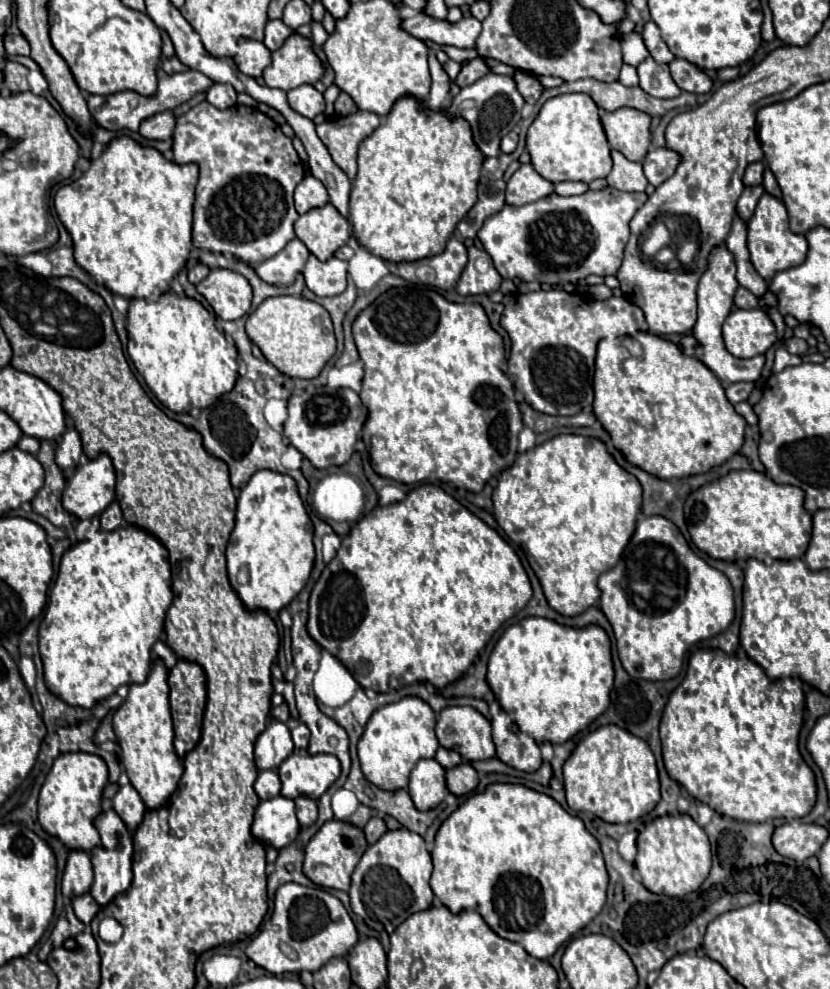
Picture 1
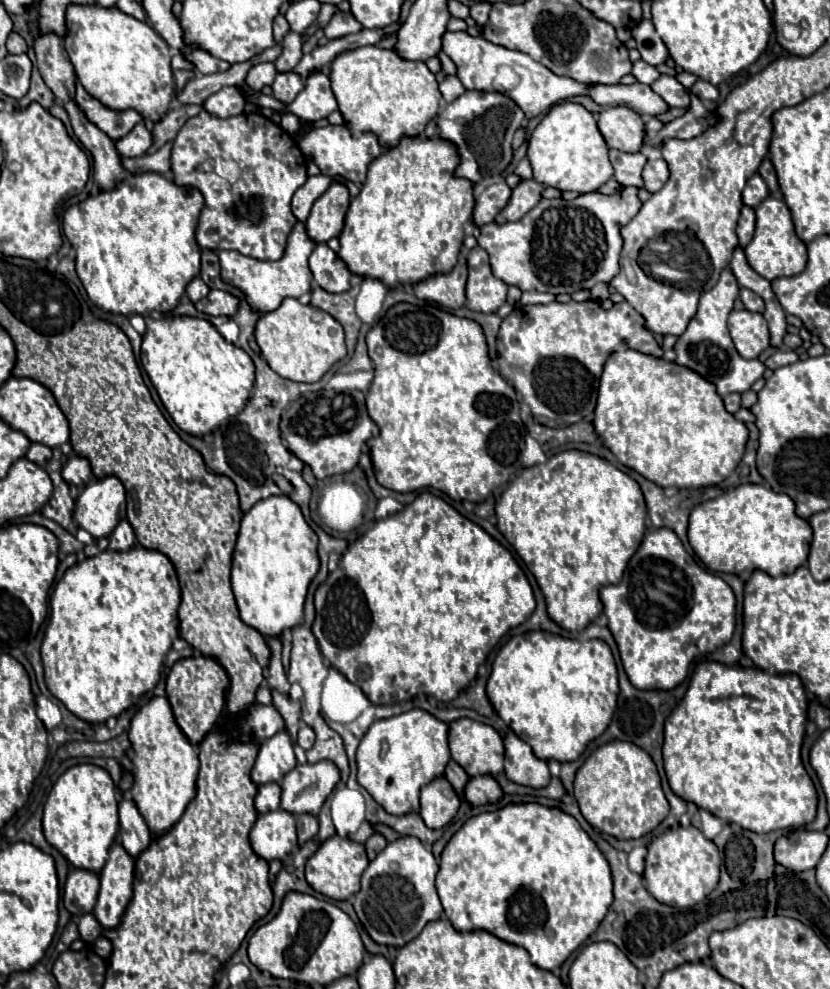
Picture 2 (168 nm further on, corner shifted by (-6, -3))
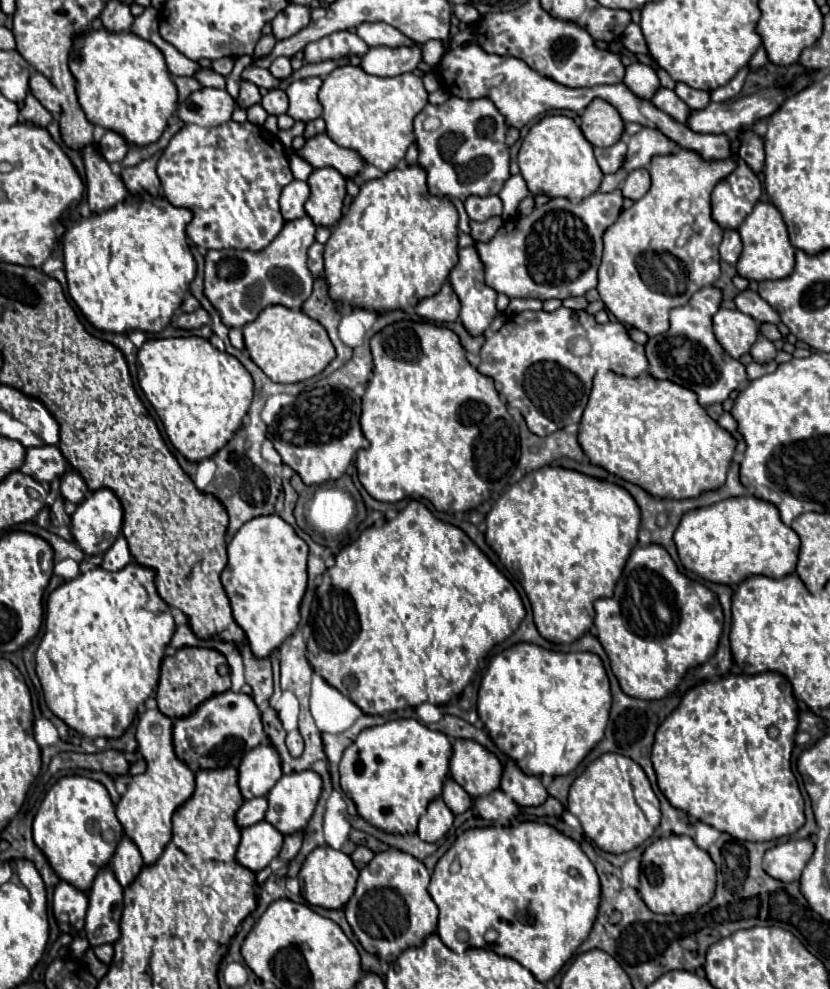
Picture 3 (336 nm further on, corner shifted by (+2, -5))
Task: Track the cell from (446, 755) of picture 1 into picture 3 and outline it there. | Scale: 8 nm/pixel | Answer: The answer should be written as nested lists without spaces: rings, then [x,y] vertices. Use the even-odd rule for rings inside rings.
[[[450,776],[444,782],[444,790],[442,790],[442,800],[446,802],[446,806],[454,812],[454,814],[462,814],[472,806],[472,798],[468,796],[468,792],[454,782]]]

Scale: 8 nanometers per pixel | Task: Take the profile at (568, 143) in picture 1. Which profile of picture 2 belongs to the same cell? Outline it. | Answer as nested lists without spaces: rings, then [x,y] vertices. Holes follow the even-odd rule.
[[[560,102],[542,118],[528,142],[528,160],[534,170],[534,180],[558,190],[594,192],[612,178],[608,146],[596,126],[596,118],[574,102]]]

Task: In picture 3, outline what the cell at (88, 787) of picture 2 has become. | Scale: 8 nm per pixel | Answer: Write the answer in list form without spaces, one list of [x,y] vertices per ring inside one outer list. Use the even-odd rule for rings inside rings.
[[[64,776],[60,778],[42,800],[38,814],[34,818],[34,842],[46,854],[54,872],[80,890],[88,892],[96,870],[110,862],[116,844],[122,838],[122,826],[114,814],[114,804],[110,800],[104,784],[86,776]]]

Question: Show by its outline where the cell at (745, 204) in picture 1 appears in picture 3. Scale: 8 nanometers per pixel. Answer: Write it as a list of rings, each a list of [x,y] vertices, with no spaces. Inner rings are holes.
[[[724,230],[724,240],[720,244],[720,256],[728,264],[736,264],[738,256],[742,252],[742,240],[736,230]]]

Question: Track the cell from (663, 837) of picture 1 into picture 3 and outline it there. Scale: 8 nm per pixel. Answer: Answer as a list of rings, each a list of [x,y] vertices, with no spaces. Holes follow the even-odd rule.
[[[668,836],[654,840],[642,854],[638,892],[646,906],[658,914],[687,915],[708,902],[716,888],[716,868],[710,854],[694,844],[690,836]]]

